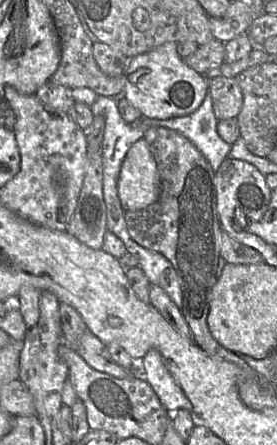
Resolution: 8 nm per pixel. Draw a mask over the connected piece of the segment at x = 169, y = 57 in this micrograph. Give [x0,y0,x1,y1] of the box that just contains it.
[123,42,209,119]

